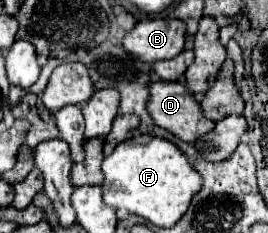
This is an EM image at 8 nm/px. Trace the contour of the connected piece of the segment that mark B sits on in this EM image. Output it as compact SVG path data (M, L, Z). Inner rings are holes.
M147 18L123 38L123 48L143 62L169 60L183 52L185 24L177 18Z

